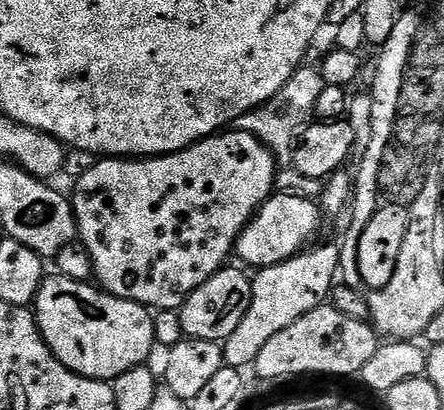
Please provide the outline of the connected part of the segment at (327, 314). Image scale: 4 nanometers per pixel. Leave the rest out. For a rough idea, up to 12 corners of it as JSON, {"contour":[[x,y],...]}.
{"contour":[[325,304],[258,352],[264,378],[352,374],[377,331]]}

